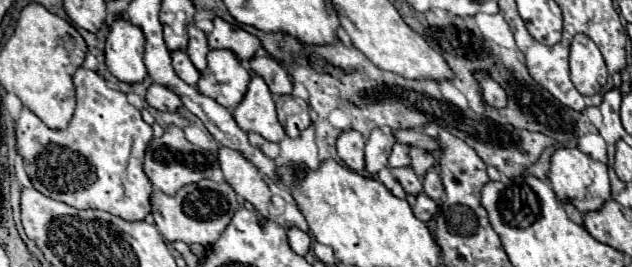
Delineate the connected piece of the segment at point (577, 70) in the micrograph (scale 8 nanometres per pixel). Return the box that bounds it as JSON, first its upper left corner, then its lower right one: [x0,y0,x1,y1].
[569,34,608,96]

